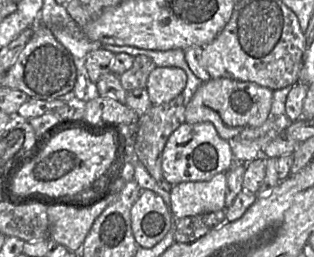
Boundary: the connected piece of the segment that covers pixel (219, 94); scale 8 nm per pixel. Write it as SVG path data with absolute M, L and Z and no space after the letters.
M210 78L202 82L185 108L185 122L211 122L225 140L235 138L246 126L259 126L270 116L273 90L253 82Z

